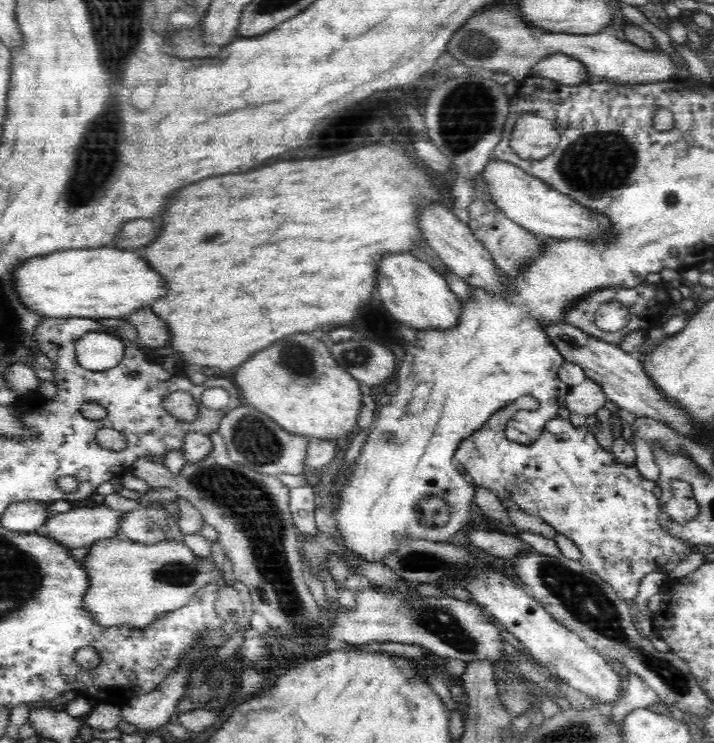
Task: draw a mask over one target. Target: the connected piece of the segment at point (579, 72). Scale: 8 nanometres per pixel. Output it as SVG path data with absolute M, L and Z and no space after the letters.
M560 53L552 54L538 62L531 74L565 85L579 85L588 78L586 67L580 61Z

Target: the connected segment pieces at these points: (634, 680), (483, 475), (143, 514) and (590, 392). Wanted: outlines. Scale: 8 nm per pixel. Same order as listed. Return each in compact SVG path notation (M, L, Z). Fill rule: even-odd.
M630 673L628 676L628 687L618 698L618 702L610 706L611 717L622 726L622 718L636 708L646 708L652 704L658 704L660 700L658 694L642 680L637 674Z
M522 395L520 398L516 398L514 402L510 402L508 406L504 406L500 408L500 410L496 410L494 414L486 420L483 424L482 428L478 431L474 431L468 438L464 438L462 442L458 444L458 448L456 449L454 460L457 463L457 466L461 468L461 470L467 472L467 478L471 480L476 488L485 488L486 490L490 490L493 492L498 499L500 499L500 503L514 503L518 505L520 511L530 515L530 517L538 516L540 519L544 520L548 524L558 524L558 526L552 526L560 535L566 536L568 539L572 540L580 551L582 552L582 561L592 569L600 578L603 578L613 589L615 589L616 593L622 599L627 601L631 601L631 599L635 599L638 596L638 586L640 586L640 580L646 576L649 572L654 572L654 570L658 570L660 566L664 566L674 554L690 554L692 553L692 549L694 546L685 542L684 540L679 540L678 538L673 538L668 532L665 532L660 526L660 518L666 513L668 517L674 522L679 522L680 524L686 524L686 522L690 522L690 520L694 519L698 515L698 503L694 499L694 496L688 496L688 498L676 498L676 506L672 506L672 504L668 504L668 508L666 506L661 506L658 498L654 496L654 487L656 482L646 480L640 475L640 472L634 468L634 466L624 466L624 464L620 464L618 462L612 462L614 460L614 456L610 454L610 452L604 452L602 448L600 448L600 444L594 440L594 435L589 431L587 426L582 426L579 429L572 425L570 419L563 419L558 416L553 418L553 420L558 420L560 424L556 426L554 424L554 428L546 428L542 430L542 434L538 436L532 443L518 443L512 442L505 435L506 427L510 422L512 422L513 416L520 412L533 412L534 410L538 410L539 400L530 395Z
M146 504L126 513L120 520L119 539L132 540L141 544L158 544L172 540L177 532L167 524L167 510L147 508Z
M587 378L582 384L566 388L566 410L570 414L594 415L596 410L604 408L604 402L608 400L603 388L593 380Z

